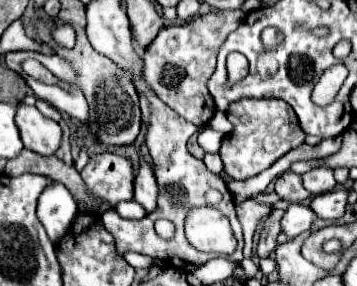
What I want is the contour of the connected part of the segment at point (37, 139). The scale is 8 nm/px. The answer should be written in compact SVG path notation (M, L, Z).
M20 105L16 113L16 125L26 149L50 157L60 149L62 129L56 121L44 117L36 107Z

